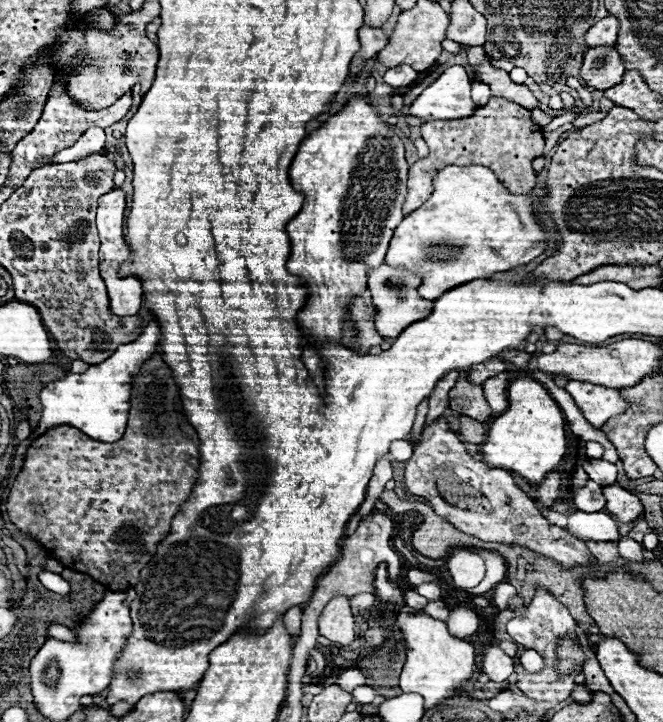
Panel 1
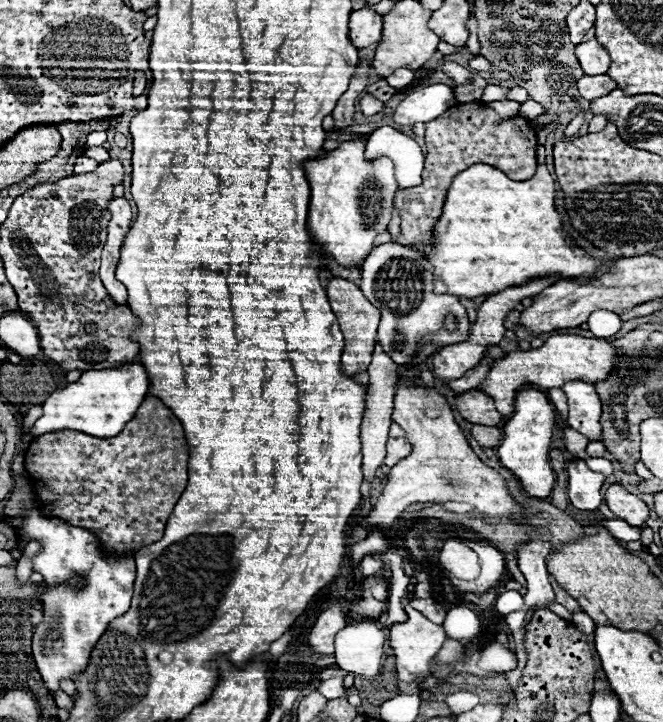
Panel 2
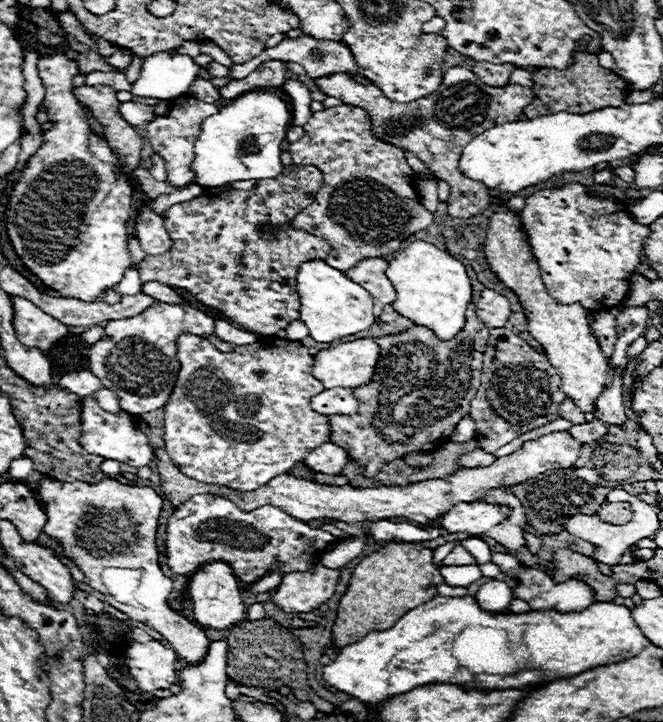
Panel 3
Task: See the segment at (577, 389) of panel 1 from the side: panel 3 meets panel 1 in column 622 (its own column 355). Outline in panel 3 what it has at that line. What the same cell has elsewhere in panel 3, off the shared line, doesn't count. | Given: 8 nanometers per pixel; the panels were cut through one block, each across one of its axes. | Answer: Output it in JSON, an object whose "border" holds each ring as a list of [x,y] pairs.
{"border":[[[330,388],[312,396],[312,410],[330,416],[330,414],[356,414],[358,400],[350,388]]]}

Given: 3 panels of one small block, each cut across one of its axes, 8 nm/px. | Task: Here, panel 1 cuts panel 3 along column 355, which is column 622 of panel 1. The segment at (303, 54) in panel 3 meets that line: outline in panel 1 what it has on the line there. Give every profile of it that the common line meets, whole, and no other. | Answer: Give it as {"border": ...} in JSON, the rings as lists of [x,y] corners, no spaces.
{"border":[[[596,46],[588,48],[584,54],[580,78],[584,80],[586,86],[592,86],[596,90],[606,90],[622,82],[624,70],[626,68],[620,58],[620,52],[614,46]]]}

